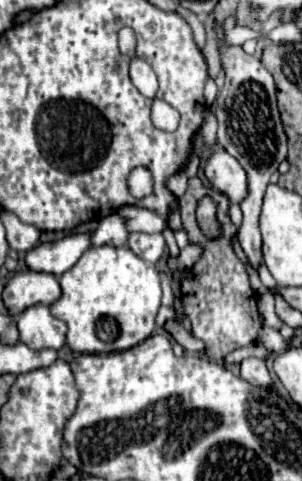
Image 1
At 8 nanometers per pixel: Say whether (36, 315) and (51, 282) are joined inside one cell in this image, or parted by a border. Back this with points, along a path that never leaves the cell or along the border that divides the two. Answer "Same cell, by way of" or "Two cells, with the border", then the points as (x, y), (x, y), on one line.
Two cells, with the border (16, 318), (25, 309), (36, 304), (45, 304), (50, 307)

